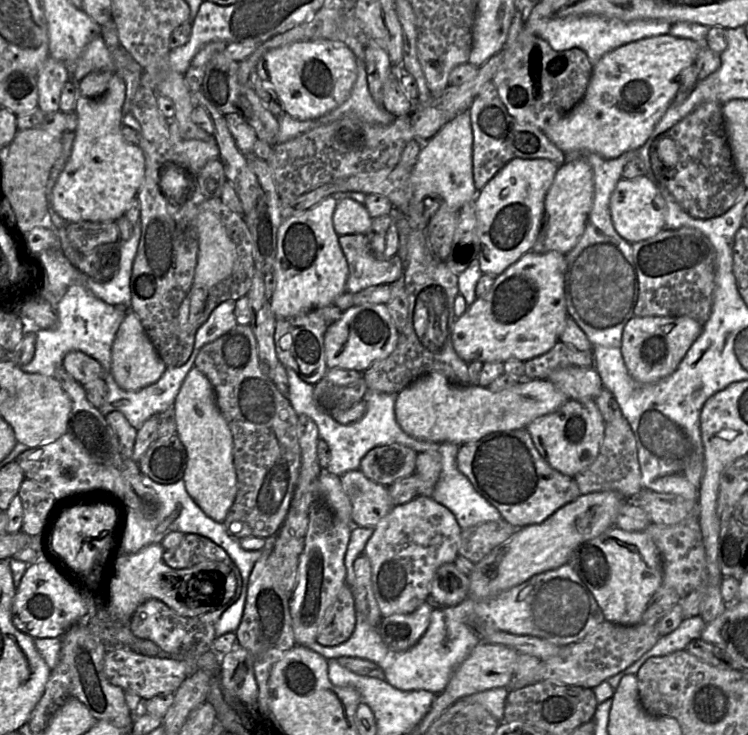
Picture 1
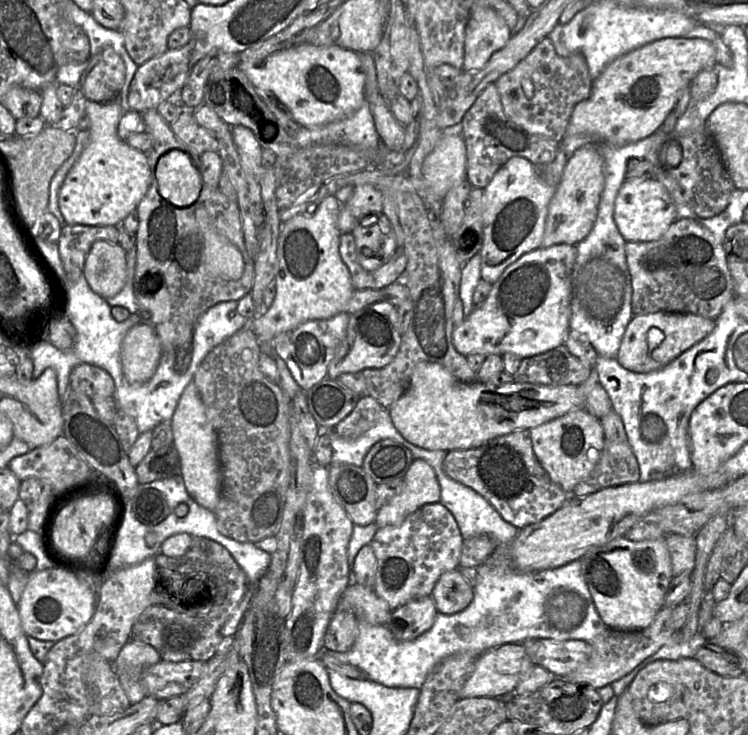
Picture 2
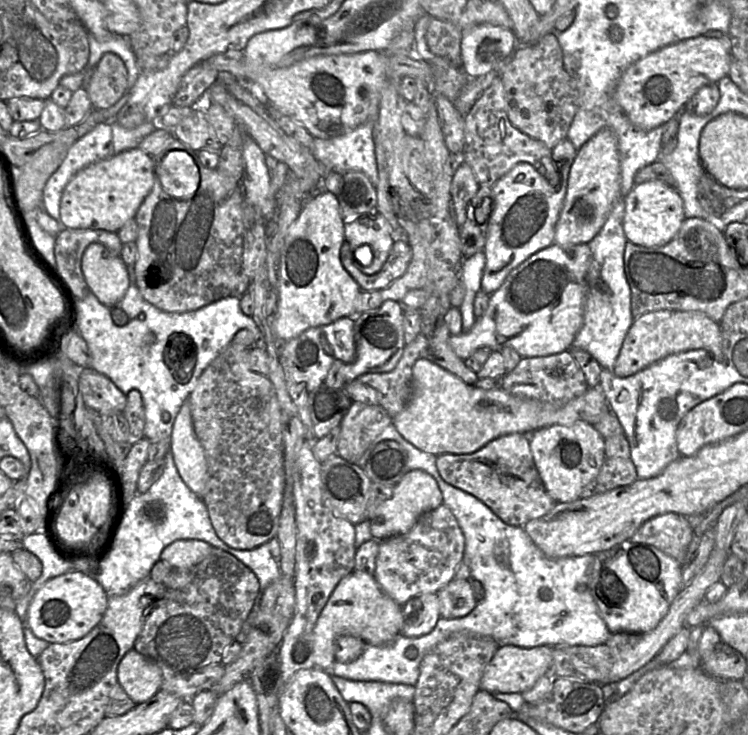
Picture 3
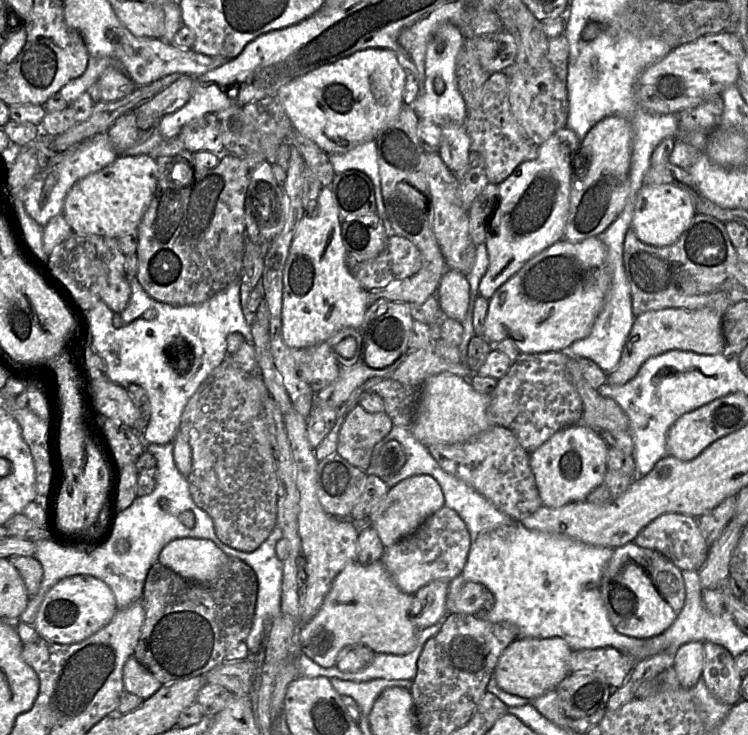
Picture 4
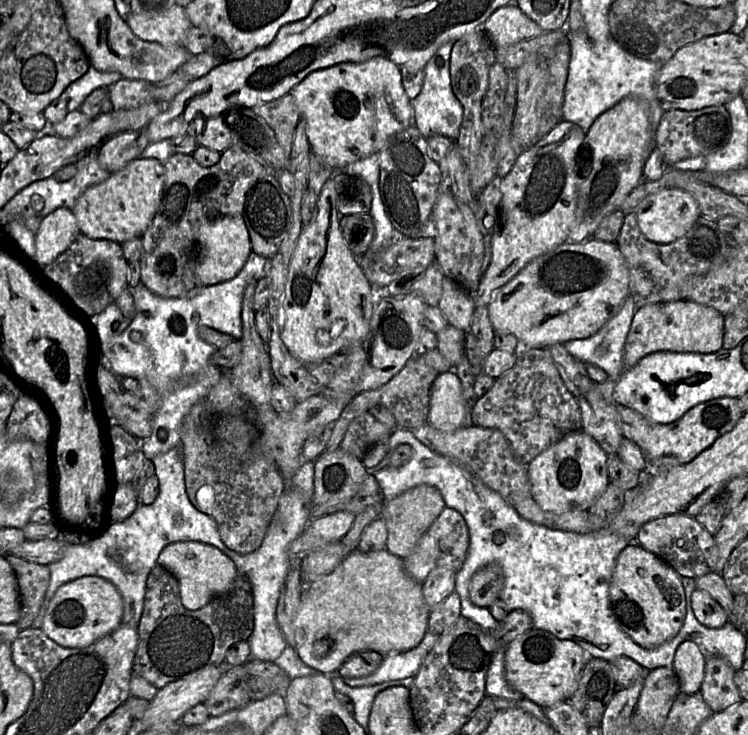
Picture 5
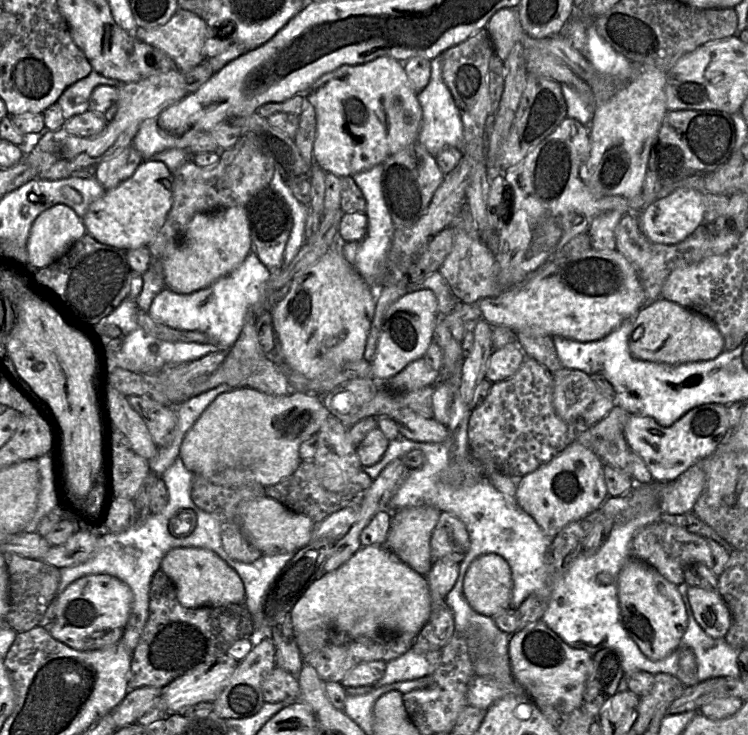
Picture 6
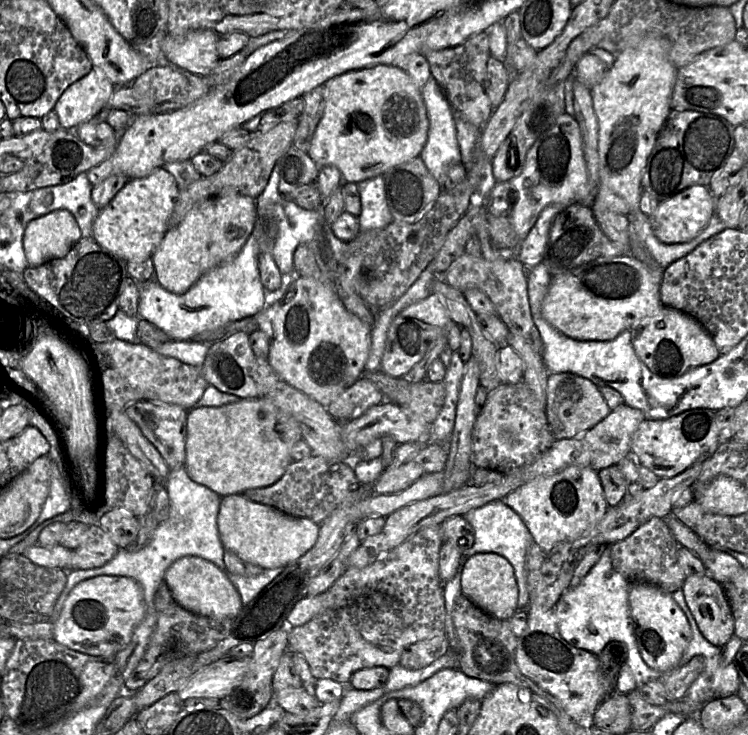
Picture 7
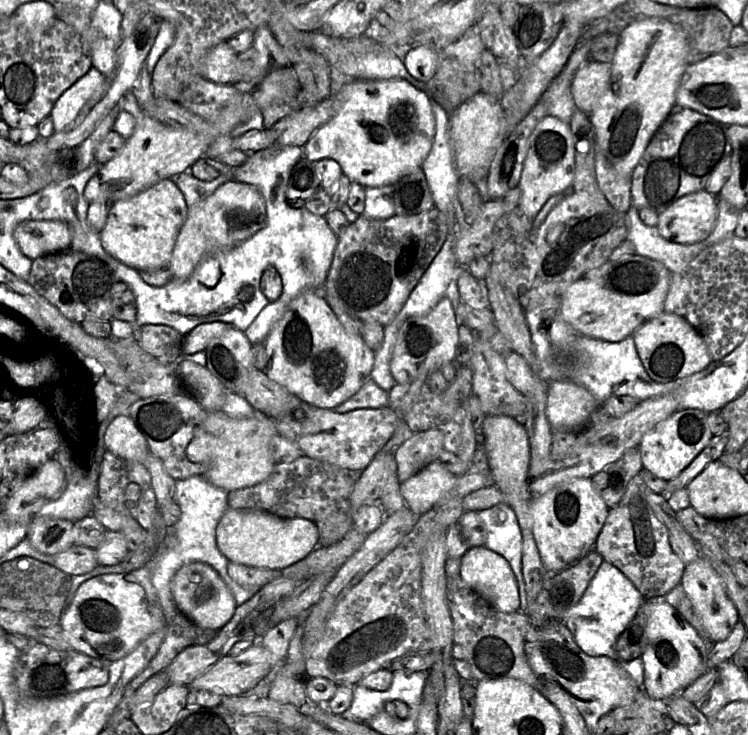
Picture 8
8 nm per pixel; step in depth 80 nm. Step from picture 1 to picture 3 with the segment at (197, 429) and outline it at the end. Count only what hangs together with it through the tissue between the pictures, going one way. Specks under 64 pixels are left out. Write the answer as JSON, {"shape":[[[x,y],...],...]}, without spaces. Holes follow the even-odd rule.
{"shape":[[[189,399],[182,405],[174,422],[171,452],[181,478],[191,491],[201,497],[206,484],[207,462],[194,432]]]}

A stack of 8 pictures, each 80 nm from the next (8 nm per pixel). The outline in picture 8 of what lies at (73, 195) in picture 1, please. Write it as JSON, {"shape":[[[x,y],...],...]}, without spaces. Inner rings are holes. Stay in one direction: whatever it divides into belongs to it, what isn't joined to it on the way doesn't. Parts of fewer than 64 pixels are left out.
{"shape":[[[163,179],[134,197],[114,202],[100,232],[105,251],[125,265],[141,269],[167,268],[188,206],[173,179]]]}

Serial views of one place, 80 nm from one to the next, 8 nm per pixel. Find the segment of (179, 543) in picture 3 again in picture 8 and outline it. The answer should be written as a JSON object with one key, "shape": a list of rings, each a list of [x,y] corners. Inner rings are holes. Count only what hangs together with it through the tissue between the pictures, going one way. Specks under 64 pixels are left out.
{"shape":[[[192,562],[181,567],[172,579],[171,590],[178,611],[201,628],[218,631],[229,622],[237,607],[227,584],[205,563]]]}

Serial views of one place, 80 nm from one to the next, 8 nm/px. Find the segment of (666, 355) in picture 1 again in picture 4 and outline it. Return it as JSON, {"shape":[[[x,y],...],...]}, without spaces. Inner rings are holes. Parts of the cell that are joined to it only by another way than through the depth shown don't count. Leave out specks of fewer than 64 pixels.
{"shape":[[[664,308],[647,311],[635,317],[619,365],[608,375],[606,383],[613,386],[625,384],[638,373],[645,361],[666,351],[681,350],[716,355],[721,353],[725,346],[722,315],[713,309]]]}

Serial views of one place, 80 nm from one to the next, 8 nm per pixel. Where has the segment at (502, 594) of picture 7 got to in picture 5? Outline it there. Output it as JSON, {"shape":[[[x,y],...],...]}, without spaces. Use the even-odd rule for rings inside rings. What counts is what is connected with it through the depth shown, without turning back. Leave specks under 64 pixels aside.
{"shape":[[[491,563],[478,570],[469,584],[469,599],[479,608],[489,608],[500,599],[505,578],[502,568]]]}

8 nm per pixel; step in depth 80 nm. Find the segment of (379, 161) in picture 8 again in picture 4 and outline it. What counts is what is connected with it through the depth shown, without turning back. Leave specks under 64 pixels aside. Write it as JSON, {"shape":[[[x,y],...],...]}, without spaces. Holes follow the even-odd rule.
{"shape":[[[369,48],[298,77],[284,85],[276,97],[280,99],[295,130],[313,140],[327,154],[343,153],[362,143],[375,140],[385,125],[397,119],[404,106],[406,73],[393,51]]]}

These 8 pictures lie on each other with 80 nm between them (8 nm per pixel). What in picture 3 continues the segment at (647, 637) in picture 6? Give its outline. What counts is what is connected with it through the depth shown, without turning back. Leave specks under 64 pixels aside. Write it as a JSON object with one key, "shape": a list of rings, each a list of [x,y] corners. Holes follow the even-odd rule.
{"shape":[[[624,541],[593,556],[590,591],[608,629],[642,633],[654,629],[682,587],[683,565],[661,550]]]}

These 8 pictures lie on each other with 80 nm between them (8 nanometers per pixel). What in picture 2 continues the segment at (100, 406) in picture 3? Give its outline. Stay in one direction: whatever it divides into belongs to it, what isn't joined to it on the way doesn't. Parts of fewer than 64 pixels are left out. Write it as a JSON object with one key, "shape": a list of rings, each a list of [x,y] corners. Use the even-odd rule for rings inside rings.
{"shape":[[[82,363],[70,374],[70,386],[80,391],[91,400],[95,397],[114,397],[115,382],[111,375],[101,367]]]}

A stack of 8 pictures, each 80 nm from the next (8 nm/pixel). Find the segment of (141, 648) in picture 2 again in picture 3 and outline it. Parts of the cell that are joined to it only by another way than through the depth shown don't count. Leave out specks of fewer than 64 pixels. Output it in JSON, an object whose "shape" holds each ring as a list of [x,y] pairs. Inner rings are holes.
{"shape":[[[134,648],[121,659],[117,677],[122,689],[137,704],[155,695],[161,689],[163,681],[158,665]]]}

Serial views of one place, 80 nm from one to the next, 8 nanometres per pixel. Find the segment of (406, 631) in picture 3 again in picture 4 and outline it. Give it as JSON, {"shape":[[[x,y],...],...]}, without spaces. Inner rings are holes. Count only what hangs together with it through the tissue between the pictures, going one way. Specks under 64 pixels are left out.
{"shape":[[[432,581],[414,594],[408,616],[418,631],[431,627],[444,619],[449,582]]]}

